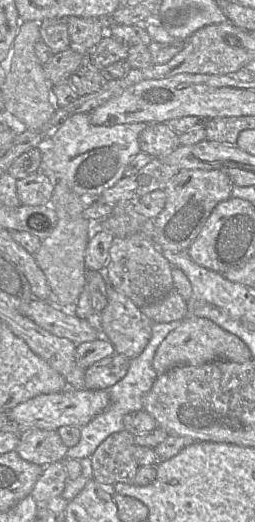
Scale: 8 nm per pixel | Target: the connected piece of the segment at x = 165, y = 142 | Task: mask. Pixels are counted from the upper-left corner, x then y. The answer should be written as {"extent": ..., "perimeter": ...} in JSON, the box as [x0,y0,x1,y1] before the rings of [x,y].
{"extent":[138,123,180,158],"perimeter":[[[167,123],[148,124],[138,141],[140,150],[153,158],[163,157],[180,146],[179,134]]]}

